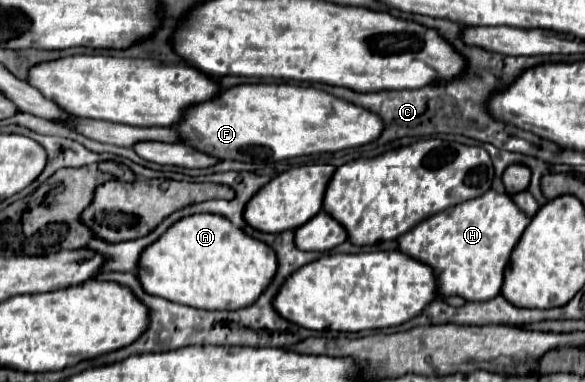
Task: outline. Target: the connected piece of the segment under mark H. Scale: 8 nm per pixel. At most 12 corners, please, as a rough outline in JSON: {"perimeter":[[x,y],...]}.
{"perimeter":[[493,188],[399,238],[441,296],[489,300],[531,218]]}

